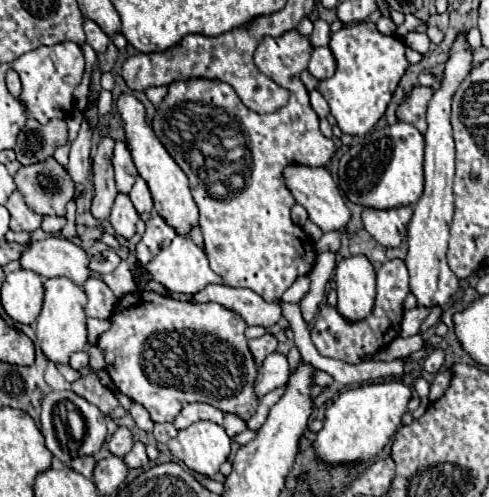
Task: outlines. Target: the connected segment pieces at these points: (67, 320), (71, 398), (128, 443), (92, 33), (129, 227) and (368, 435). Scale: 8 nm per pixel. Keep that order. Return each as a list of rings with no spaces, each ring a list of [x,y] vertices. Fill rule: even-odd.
[[[65,276],[47,278],[43,286],[45,286],[45,300],[43,300],[41,314],[33,326],[37,342],[49,360],[67,364],[69,356],[77,350],[83,350],[87,344],[87,330],[85,330],[87,316],[83,312],[83,306],[87,304],[87,296],[81,286],[77,286],[73,280],[67,280]]]
[[[71,390],[49,392],[43,398],[43,404],[41,404],[41,432],[45,436],[45,444],[51,450],[51,454],[67,466],[77,456],[87,456],[87,454],[99,452],[105,438],[107,438],[105,416],[93,404],[89,404],[85,398],[77,396]]]
[[[119,426],[119,428],[115,430],[115,434],[111,436],[111,440],[107,442],[107,446],[109,446],[109,450],[111,450],[115,456],[123,458],[123,456],[133,448],[133,434],[131,434],[131,430],[125,428],[125,426]]]
[[[85,20],[83,30],[85,30],[85,36],[87,36],[87,44],[91,44],[95,52],[103,52],[107,48],[109,36],[93,20]]]
[[[117,194],[115,204],[111,208],[111,214],[109,214],[109,222],[115,228],[115,232],[121,234],[123,238],[131,238],[135,234],[135,222],[137,220],[139,220],[139,214],[133,208],[129,196]]]
[[[399,380],[383,384],[363,384],[353,390],[341,392],[325,410],[323,430],[317,434],[317,454],[329,464],[363,462],[377,456],[391,436],[401,426],[401,416],[407,412],[411,398],[409,386]]]

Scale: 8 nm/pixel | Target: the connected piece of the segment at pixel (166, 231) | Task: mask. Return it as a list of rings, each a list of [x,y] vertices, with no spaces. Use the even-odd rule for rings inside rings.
[[[153,214],[145,222],[145,234],[141,242],[137,244],[137,258],[141,264],[147,264],[151,258],[155,258],[163,246],[169,246],[175,238],[175,228],[171,228],[159,214]]]

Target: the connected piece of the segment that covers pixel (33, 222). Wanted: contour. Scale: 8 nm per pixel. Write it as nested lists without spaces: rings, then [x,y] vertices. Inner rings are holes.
[[[17,190],[9,196],[5,208],[11,214],[11,230],[13,232],[33,232],[33,230],[37,230],[41,226],[43,216],[29,210],[27,204],[23,202],[23,196]]]

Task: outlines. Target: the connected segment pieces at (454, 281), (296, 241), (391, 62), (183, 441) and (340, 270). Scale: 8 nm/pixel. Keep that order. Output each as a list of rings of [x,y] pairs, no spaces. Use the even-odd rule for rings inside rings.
[[[457,34],[449,60],[445,62],[439,88],[435,88],[433,98],[427,106],[427,132],[425,132],[425,190],[415,204],[413,218],[409,222],[409,242],[407,242],[407,270],[411,278],[411,292],[417,296],[419,304],[433,306],[445,304],[457,290],[459,278],[451,272],[445,262],[445,250],[449,240],[449,224],[453,218],[453,176],[455,176],[455,144],[451,130],[451,100],[459,90],[459,84],[469,76],[473,68],[471,46],[465,34]]]
[[[295,30],[279,38],[265,38],[255,50],[255,64],[259,72],[289,92],[289,102],[271,112],[257,114],[249,110],[235,90],[219,80],[187,80],[173,82],[169,94],[153,116],[153,130],[165,150],[181,166],[189,178],[193,200],[199,208],[199,226],[205,240],[205,254],[211,270],[221,276],[223,284],[231,288],[249,288],[267,302],[277,302],[283,292],[299,278],[307,276],[315,264],[315,244],[307,232],[291,220],[291,206],[295,198],[281,182],[281,170],[287,164],[325,166],[333,152],[333,140],[325,138],[319,130],[319,118],[309,104],[309,92],[299,80],[301,70],[307,68],[313,46],[309,38],[299,36]]]
[[[359,22],[337,30],[331,36],[329,48],[335,56],[337,70],[331,78],[321,80],[317,90],[327,100],[337,126],[345,134],[363,136],[385,114],[385,108],[389,106],[391,96],[409,66],[405,42],[399,36],[381,34],[373,22]]]
[[[205,420],[179,430],[179,434],[167,442],[167,448],[193,472],[215,476],[219,472],[219,466],[229,456],[231,438],[227,436],[223,426]]]
[[[351,256],[337,264],[337,310],[347,320],[365,318],[375,300],[375,270],[367,256]]]

